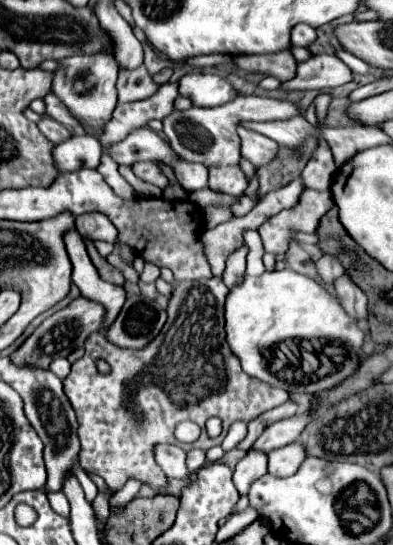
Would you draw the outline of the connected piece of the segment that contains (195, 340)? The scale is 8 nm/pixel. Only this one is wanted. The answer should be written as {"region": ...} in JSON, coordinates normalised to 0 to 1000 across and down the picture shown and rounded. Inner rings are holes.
{"region":[[[565,508],[453,519],[427,552],[427,589],[417,604],[366,640],[305,640],[300,633],[275,629],[260,611],[234,611],[234,618],[219,626],[219,651],[183,670],[178,688],[158,699],[163,721],[178,732],[183,750],[193,754],[193,769],[198,769],[198,806],[209,820],[198,831],[204,853],[224,868],[260,875],[270,890],[285,894],[290,901],[305,901],[310,890],[326,883],[326,875],[346,875],[361,886],[382,886],[387,894],[412,894],[422,886],[417,864],[392,846],[392,817],[453,813],[443,802],[443,787],[458,772],[494,772],[519,787],[524,769],[560,765],[565,783],[570,783],[560,802],[534,806],[524,791],[514,791],[494,813],[473,813],[473,828],[494,820],[534,824],[565,813],[565,806],[575,802],[595,772],[636,776],[662,758],[718,743],[738,728],[728,725],[723,714],[702,714],[692,706],[672,706],[667,699],[646,699],[641,692],[621,688],[621,681],[611,677],[606,659],[590,651],[570,622],[575,538],[580,538],[580,527],[570,523]],[[244,659],[275,662],[285,681],[275,688],[254,688],[244,681],[244,666],[239,666]],[[372,688],[377,688],[372,703],[336,703],[341,695],[372,692]]]}

